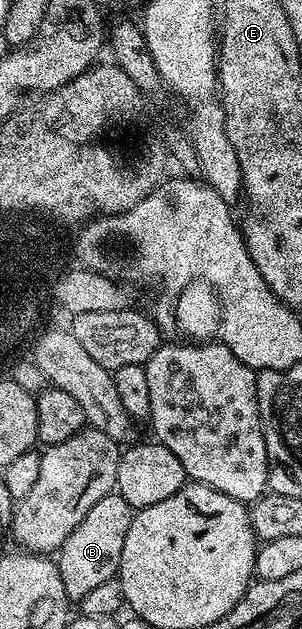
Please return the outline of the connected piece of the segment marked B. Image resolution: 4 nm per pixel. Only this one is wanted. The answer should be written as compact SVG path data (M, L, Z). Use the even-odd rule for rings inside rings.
M117 492L92 504L88 516L80 520L76 532L69 534L56 552L56 565L60 572L60 580L64 583L67 599L81 600L99 584L116 577L120 568L120 552L124 552L124 540L128 536L128 528L132 525L135 513L134 507Z

